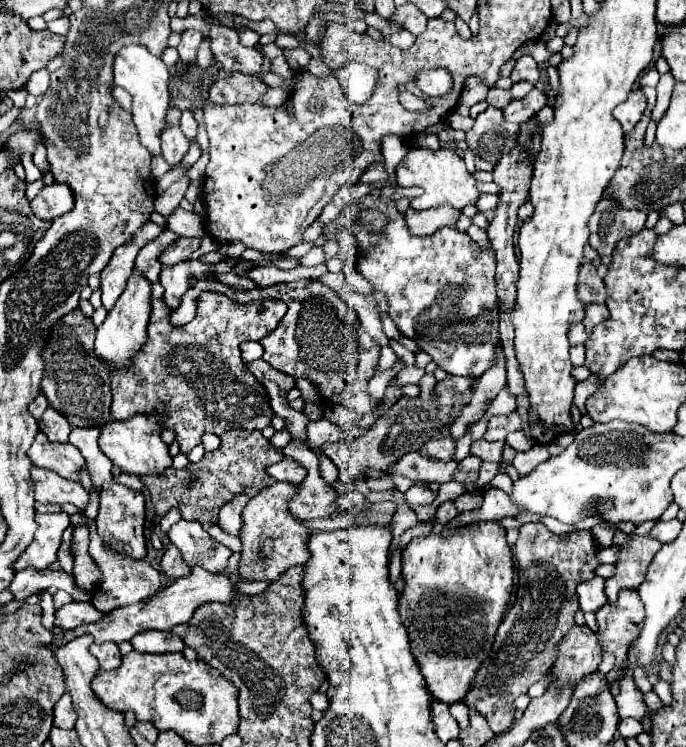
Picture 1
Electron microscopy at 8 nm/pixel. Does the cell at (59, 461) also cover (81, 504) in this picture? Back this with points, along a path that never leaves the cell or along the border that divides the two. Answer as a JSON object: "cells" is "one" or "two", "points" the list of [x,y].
{"cells":"two","points":[[34,466],[50,469],[51,471],[57,473],[57,475],[60,475],[65,479],[71,481],[78,481],[90,494]]}

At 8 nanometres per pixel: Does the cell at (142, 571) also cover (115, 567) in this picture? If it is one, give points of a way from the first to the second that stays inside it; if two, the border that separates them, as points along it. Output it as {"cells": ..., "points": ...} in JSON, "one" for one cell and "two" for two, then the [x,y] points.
{"cells":"one","points":[[128,563]]}

